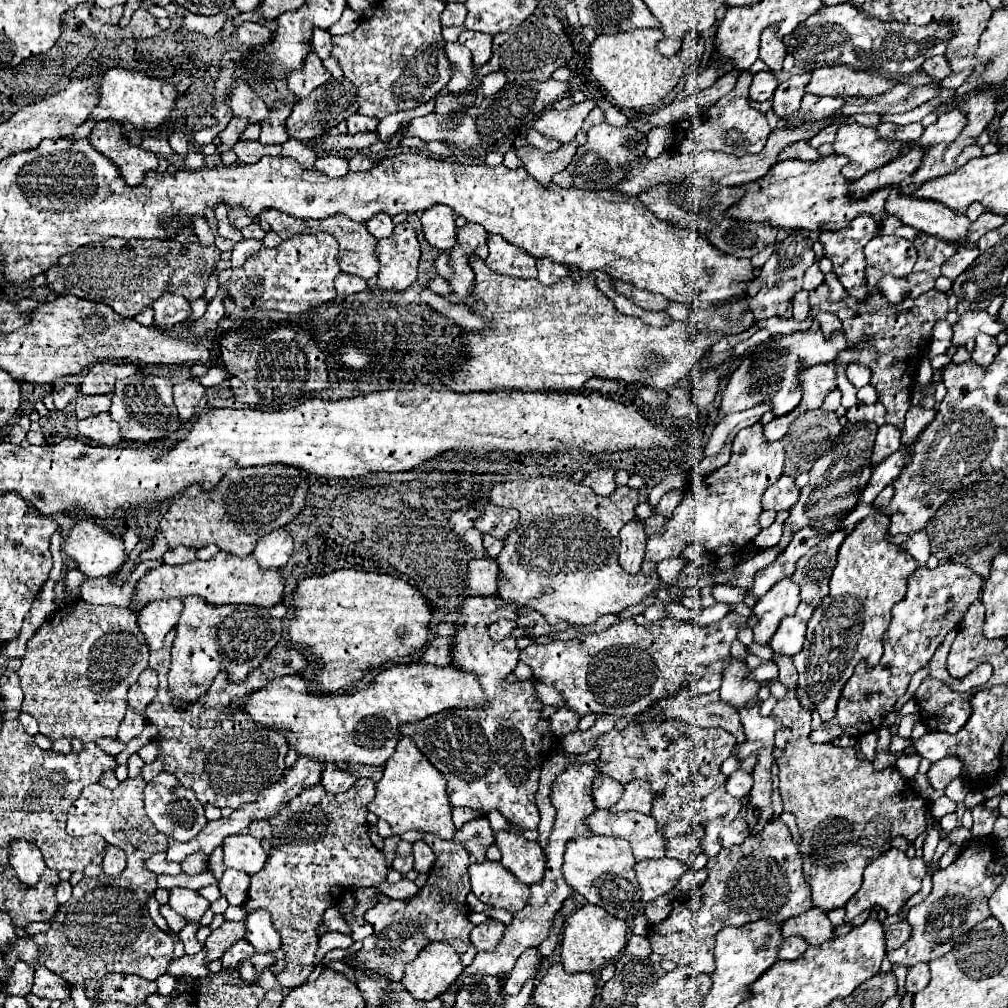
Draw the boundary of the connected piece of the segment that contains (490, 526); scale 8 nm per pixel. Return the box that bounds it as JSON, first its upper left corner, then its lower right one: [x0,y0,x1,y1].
[476,502,518,540]

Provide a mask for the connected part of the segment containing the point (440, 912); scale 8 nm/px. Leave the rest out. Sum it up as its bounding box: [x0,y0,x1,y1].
[354,816,494,982]

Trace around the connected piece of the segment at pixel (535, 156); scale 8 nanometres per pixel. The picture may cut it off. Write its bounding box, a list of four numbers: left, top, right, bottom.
[518,140,578,186]

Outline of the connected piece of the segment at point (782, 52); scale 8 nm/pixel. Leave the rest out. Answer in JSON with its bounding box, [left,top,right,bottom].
[760,28,786,72]

